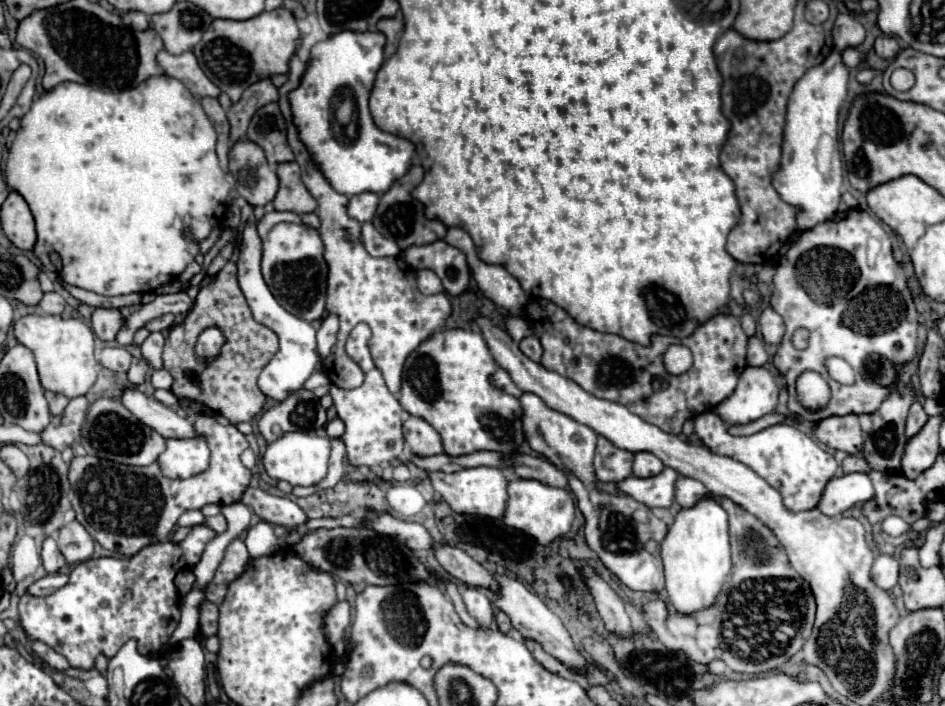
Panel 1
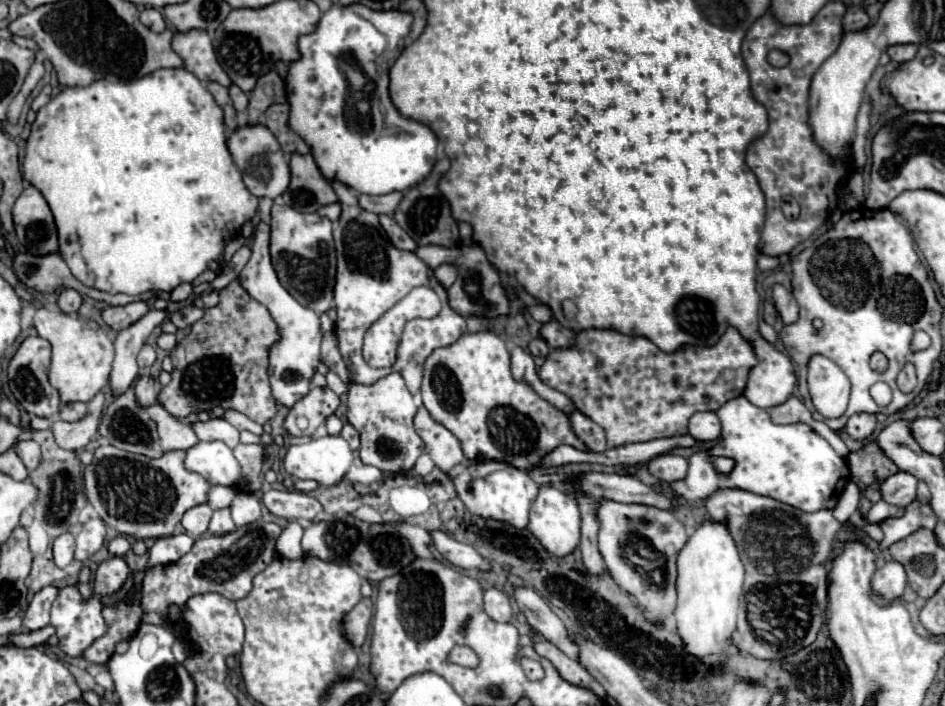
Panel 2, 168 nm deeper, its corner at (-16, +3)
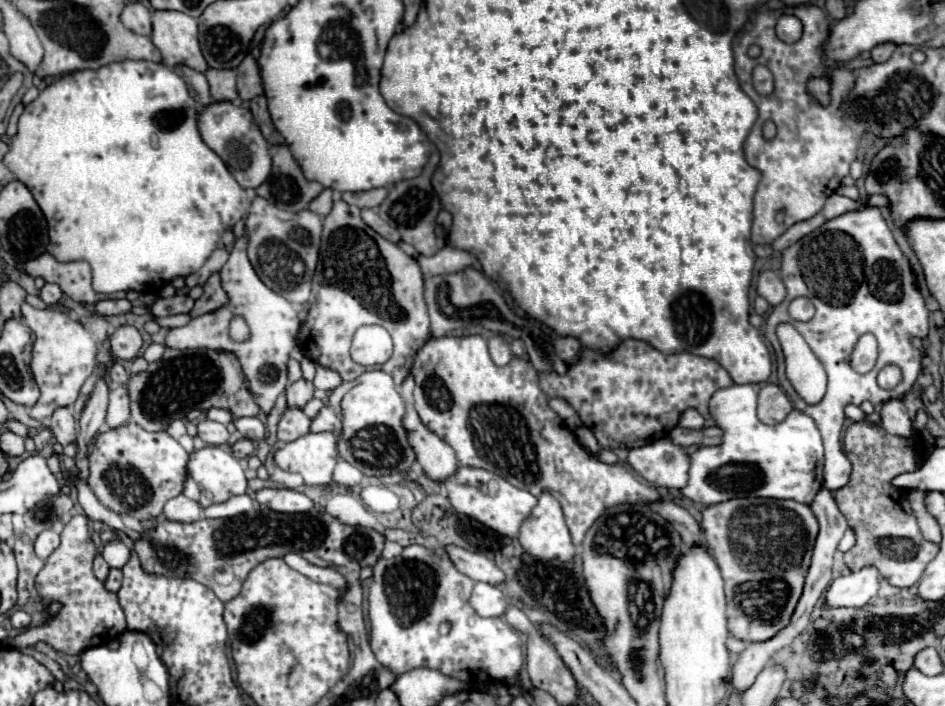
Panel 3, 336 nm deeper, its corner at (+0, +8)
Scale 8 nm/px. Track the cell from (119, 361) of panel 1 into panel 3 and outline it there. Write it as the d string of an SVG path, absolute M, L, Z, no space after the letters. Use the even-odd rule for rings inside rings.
M120 326L112 334L110 344L112 344L112 352L118 360L134 360L142 348L142 338L134 326Z

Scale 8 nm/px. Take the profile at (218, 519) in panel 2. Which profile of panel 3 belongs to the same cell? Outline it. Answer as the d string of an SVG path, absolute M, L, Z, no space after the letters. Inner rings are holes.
M204 446L204 448L194 450L188 458L188 474L198 484L200 492L202 492L200 500L198 500L202 508L208 508L212 504L220 504L234 494L246 492L246 476L244 476L240 462L222 446Z

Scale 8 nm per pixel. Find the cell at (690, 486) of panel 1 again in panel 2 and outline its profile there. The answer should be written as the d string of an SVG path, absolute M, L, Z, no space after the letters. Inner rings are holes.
M740 489L716 491L706 499L706 509L714 521L728 525L746 569L742 613L732 637L734 645L758 659L784 659L812 645L824 625L828 603L826 563L842 523L836 521L832 511L806 513Z

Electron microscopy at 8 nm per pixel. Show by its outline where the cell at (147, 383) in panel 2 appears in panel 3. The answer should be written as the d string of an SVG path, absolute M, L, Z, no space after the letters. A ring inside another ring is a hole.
M116 386L110 392L110 406L108 406L108 416L106 424L110 428L118 428L130 420L130 398L128 398L128 388L126 386Z

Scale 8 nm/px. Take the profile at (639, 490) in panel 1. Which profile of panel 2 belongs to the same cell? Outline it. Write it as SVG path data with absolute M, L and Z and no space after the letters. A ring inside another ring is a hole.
M744 395L724 403L716 415L720 417L720 441L700 453L694 453L688 463L688 475L682 481L670 483L686 501L704 501L716 489L742 489L756 495L766 495L800 511L834 509L844 491L850 469L832 445L808 425L774 425L766 409L752 405ZM712 457L732 457L736 469L724 475L712 465Z

